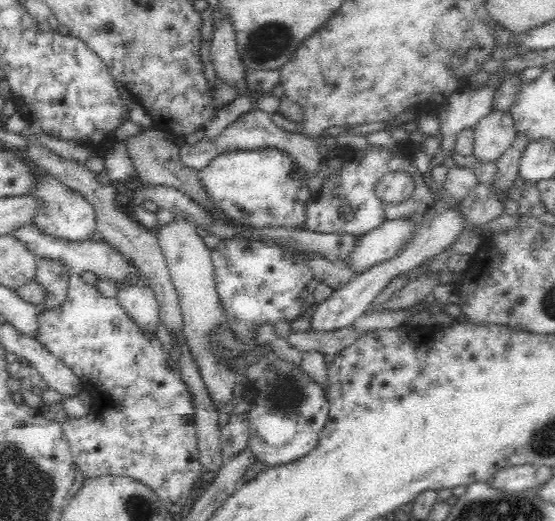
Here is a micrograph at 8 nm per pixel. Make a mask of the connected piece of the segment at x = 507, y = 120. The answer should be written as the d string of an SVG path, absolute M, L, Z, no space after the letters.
M493 109L474 127L474 155L479 162L497 162L518 134L510 112Z

